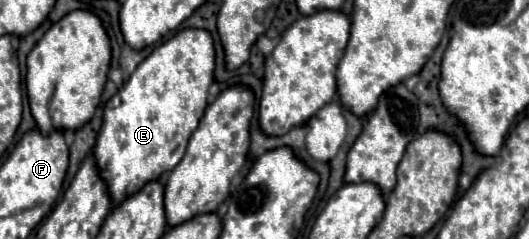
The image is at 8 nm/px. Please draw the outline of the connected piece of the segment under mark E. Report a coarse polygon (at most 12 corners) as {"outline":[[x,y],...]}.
{"outline":[[210,31],[156,47],[106,103],[114,205],[182,159],[208,105]]}

